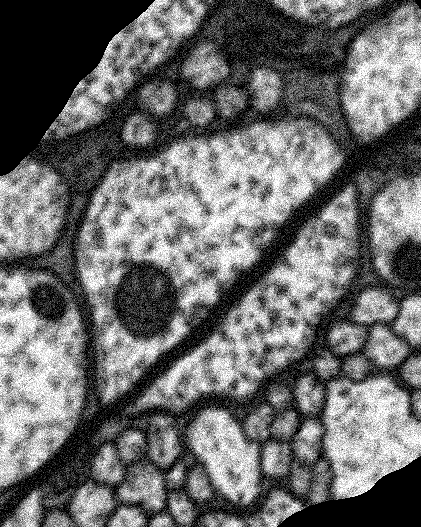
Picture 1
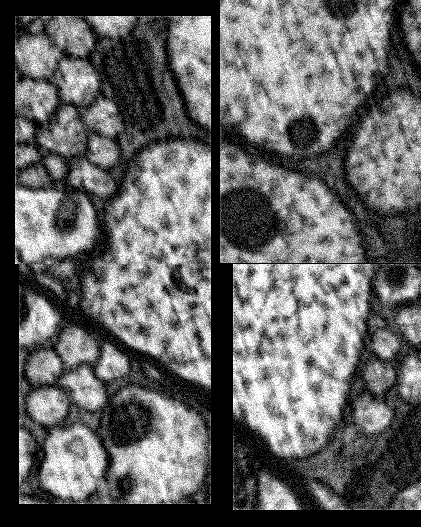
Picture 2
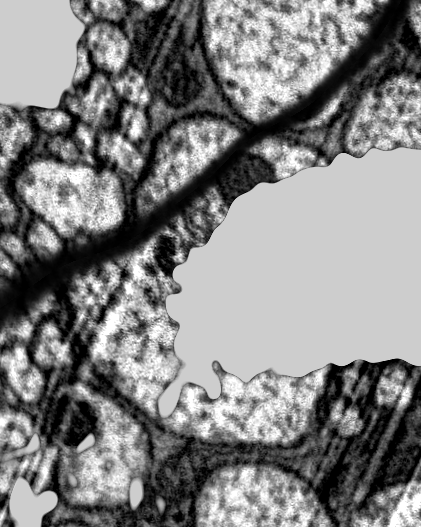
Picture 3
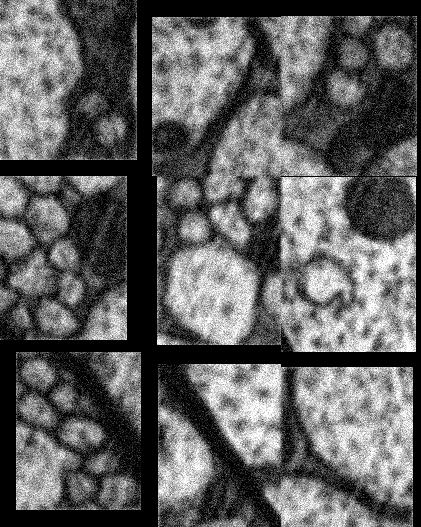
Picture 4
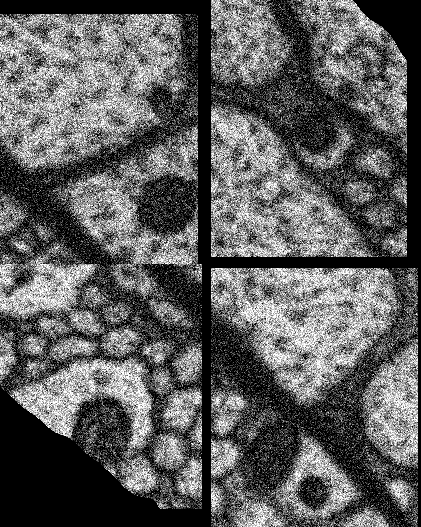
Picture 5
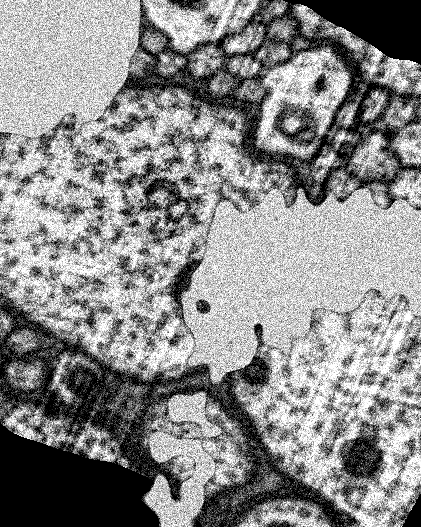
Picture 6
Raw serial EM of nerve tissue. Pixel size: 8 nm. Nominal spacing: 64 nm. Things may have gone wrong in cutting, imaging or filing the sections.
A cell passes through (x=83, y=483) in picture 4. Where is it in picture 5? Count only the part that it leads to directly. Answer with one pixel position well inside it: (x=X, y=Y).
(x=163, y=385)

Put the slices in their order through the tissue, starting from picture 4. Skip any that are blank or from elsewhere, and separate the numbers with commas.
4, 1, 3, 2, 6, 5

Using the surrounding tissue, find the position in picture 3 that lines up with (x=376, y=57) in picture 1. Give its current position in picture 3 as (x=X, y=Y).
(x=307, y=526)

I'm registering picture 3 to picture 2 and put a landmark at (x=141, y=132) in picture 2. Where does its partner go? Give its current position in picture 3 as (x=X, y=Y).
(x=171, y=108)

